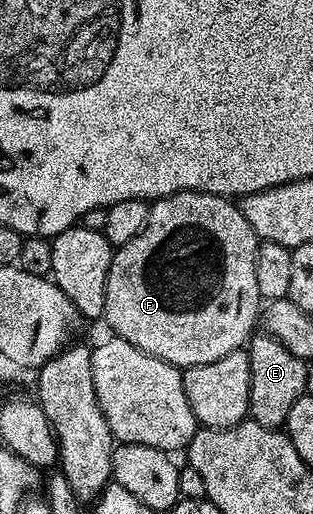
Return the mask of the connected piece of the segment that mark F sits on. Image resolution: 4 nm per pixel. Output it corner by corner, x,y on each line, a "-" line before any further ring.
180,191
158,198
150,205
144,231
115,248
104,299
104,321
110,324
109,332
181,370
216,363
216,359
232,355
232,351
249,342
264,305
260,287
256,287
259,244
254,228
231,198
196,191

